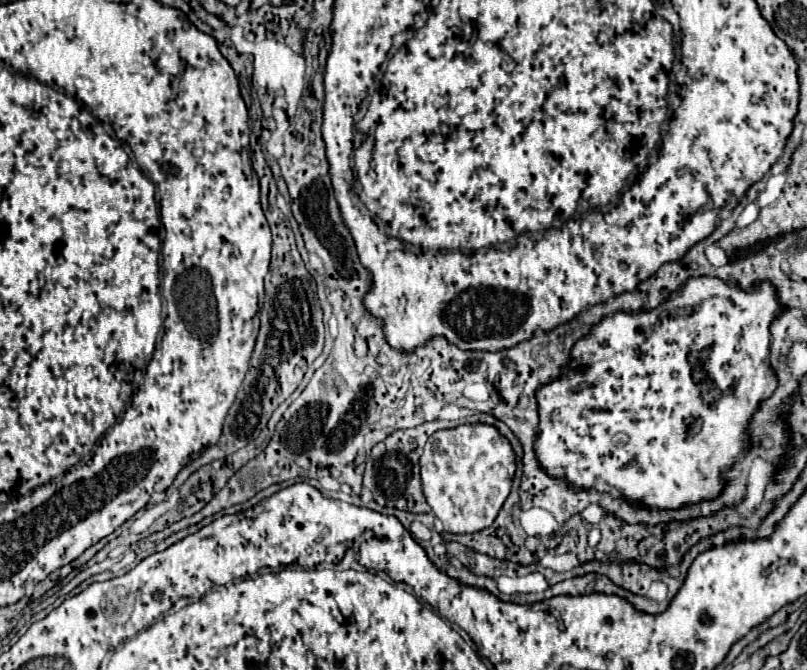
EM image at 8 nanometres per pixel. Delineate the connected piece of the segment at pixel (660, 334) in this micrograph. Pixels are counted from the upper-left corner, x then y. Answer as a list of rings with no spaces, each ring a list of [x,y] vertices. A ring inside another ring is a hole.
[[[695,277],[689,279],[679,291],[679,295],[673,295],[663,307],[657,307],[655,311],[639,311],[639,315],[627,315],[627,313],[615,313],[605,317],[601,323],[593,327],[593,331],[579,339],[571,351],[571,363],[569,363],[569,373],[557,381],[551,381],[543,385],[537,391],[537,401],[539,401],[539,443],[535,443],[535,451],[539,455],[539,463],[543,463],[543,469],[555,477],[567,479],[569,485],[577,489],[589,489],[593,487],[595,475],[603,475],[603,479],[617,489],[619,495],[623,495],[629,503],[641,503],[647,507],[659,507],[659,509],[677,509],[685,503],[697,503],[703,499],[715,499],[721,489],[723,489],[723,479],[721,473],[737,461],[747,443],[747,423],[753,415],[753,411],[759,407],[759,403],[767,397],[777,387],[775,373],[771,371],[767,359],[769,359],[769,343],[771,343],[771,333],[769,325],[771,319],[779,315],[779,301],[775,295],[775,289],[769,283],[759,283],[753,291],[741,291],[739,287],[729,287],[717,277]],[[577,365],[587,365],[585,373],[575,373],[573,369]]]

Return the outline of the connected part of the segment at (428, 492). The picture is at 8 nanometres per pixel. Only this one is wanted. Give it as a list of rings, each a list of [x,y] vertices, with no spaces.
[[[485,423],[435,431],[421,455],[425,499],[447,533],[477,533],[489,527],[503,507],[515,477],[515,451],[497,427]]]

